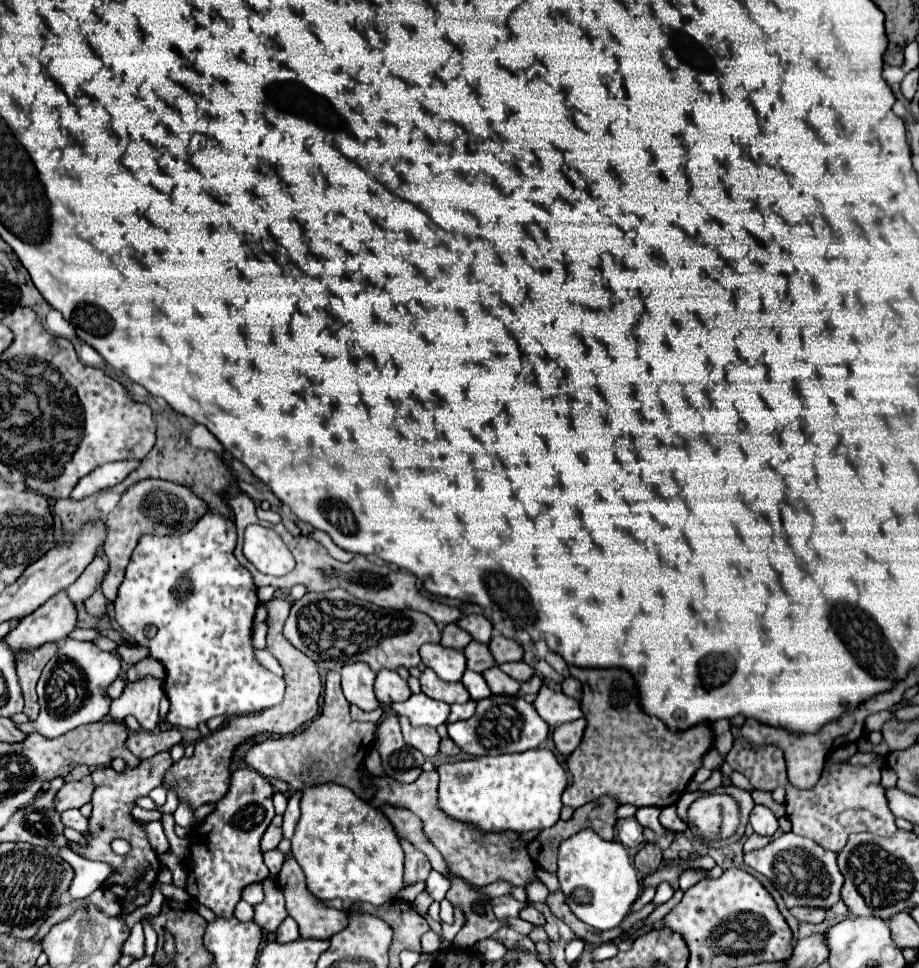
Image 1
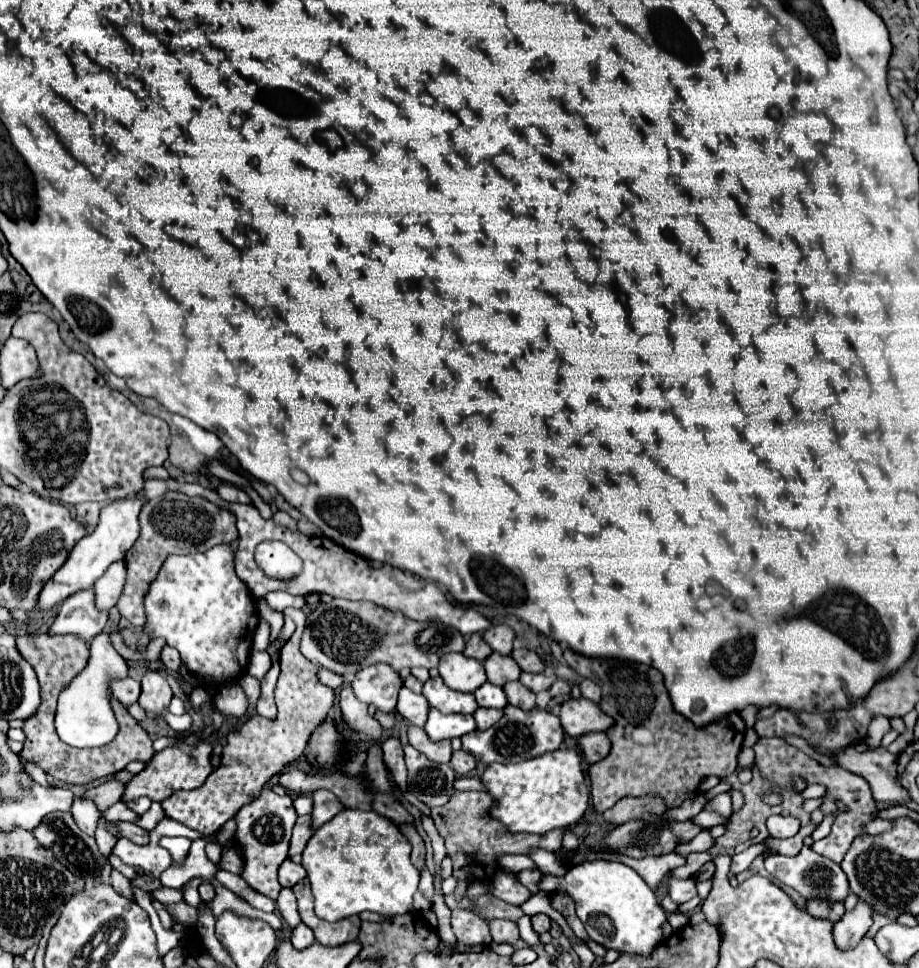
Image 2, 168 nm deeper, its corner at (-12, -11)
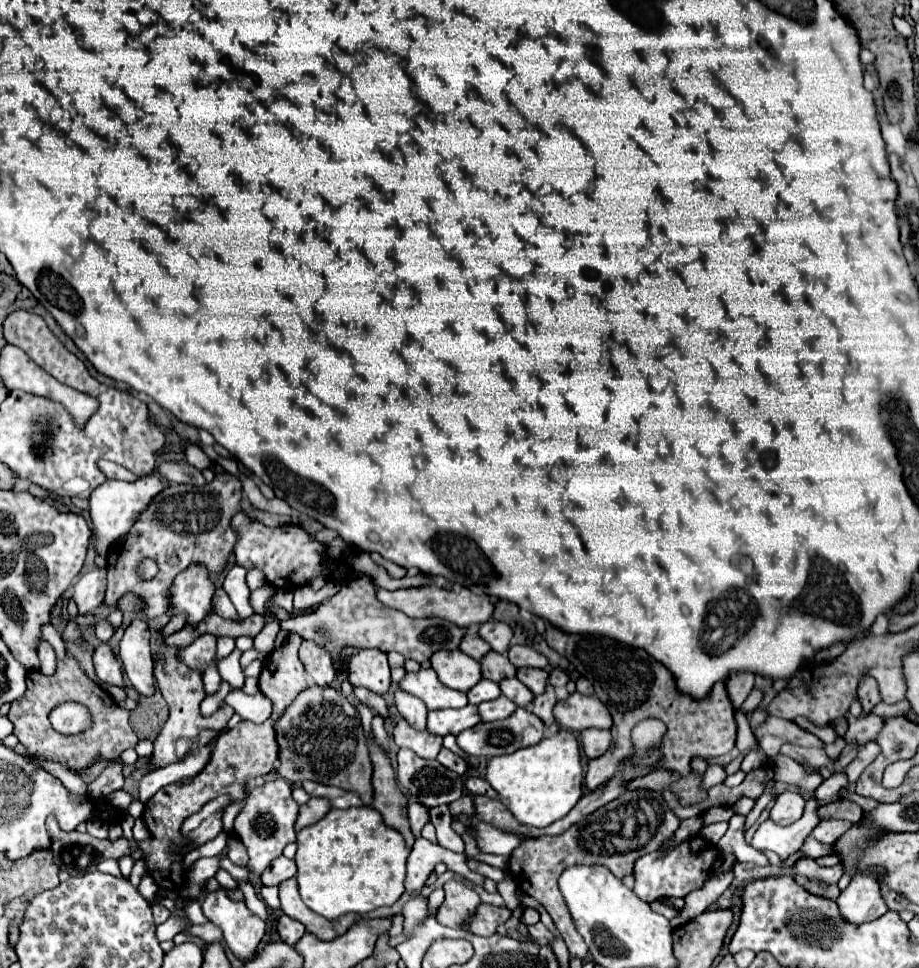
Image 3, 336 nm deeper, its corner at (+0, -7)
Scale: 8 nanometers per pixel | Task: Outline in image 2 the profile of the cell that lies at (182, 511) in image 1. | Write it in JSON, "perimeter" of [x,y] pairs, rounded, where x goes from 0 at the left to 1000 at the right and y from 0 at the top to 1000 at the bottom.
{"perimeter":[[[184,507],[177,513],[162,515],[151,530],[151,544],[153,544],[151,557],[147,559],[143,569],[138,569],[136,575],[138,602],[127,623],[132,637],[136,637],[149,648],[158,644],[156,617],[160,613],[160,606],[169,598],[173,586],[177,584],[184,571],[193,571],[193,573],[203,573],[214,569],[221,571],[238,561],[251,561],[254,557],[258,557],[256,534],[247,526],[232,522],[221,513],[203,513],[201,509],[193,509],[193,507]]]}

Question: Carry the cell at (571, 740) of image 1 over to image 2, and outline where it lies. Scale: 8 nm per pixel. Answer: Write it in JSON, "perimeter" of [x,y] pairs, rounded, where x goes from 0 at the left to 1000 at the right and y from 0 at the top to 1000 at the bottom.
{"perimeter":[[[637,757],[628,763],[628,770],[634,778],[637,788],[641,788],[641,790],[654,786],[665,774],[665,768],[658,757]]]}

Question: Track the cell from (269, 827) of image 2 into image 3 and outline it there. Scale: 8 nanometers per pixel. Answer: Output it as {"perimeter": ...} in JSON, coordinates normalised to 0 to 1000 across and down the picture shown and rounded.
{"perimeter":[[[299,805],[295,809],[288,809],[286,813],[277,813],[271,819],[269,832],[256,846],[256,861],[264,869],[271,881],[271,894],[275,902],[284,904],[288,896],[308,881],[310,873],[319,871],[323,867],[321,863],[321,846],[325,842],[325,832],[317,823],[317,811],[310,805]]]}

